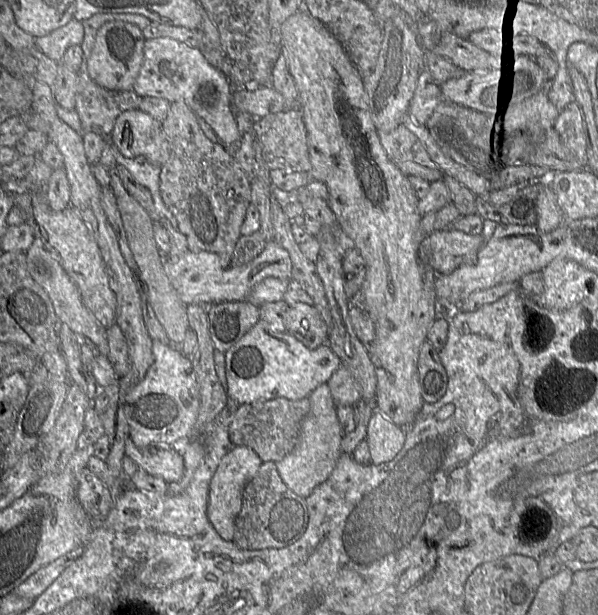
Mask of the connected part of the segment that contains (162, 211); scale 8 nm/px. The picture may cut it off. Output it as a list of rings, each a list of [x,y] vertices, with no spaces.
[[[109,139],[108,143],[115,157],[116,165],[125,167],[142,186],[150,191],[155,210],[157,214],[159,214],[159,219],[161,219],[160,216],[165,216],[171,224],[176,222],[175,217],[165,206],[161,198],[159,180],[160,167],[153,165],[143,156],[126,158],[109,142]]]

